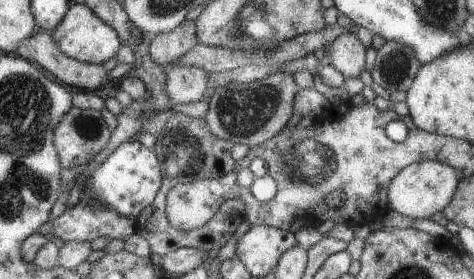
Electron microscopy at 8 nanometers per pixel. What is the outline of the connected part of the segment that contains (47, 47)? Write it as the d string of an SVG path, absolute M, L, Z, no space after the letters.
M46 31L22 41L16 54L37 64L67 88L94 92L109 81L104 64L84 63L68 57Z

